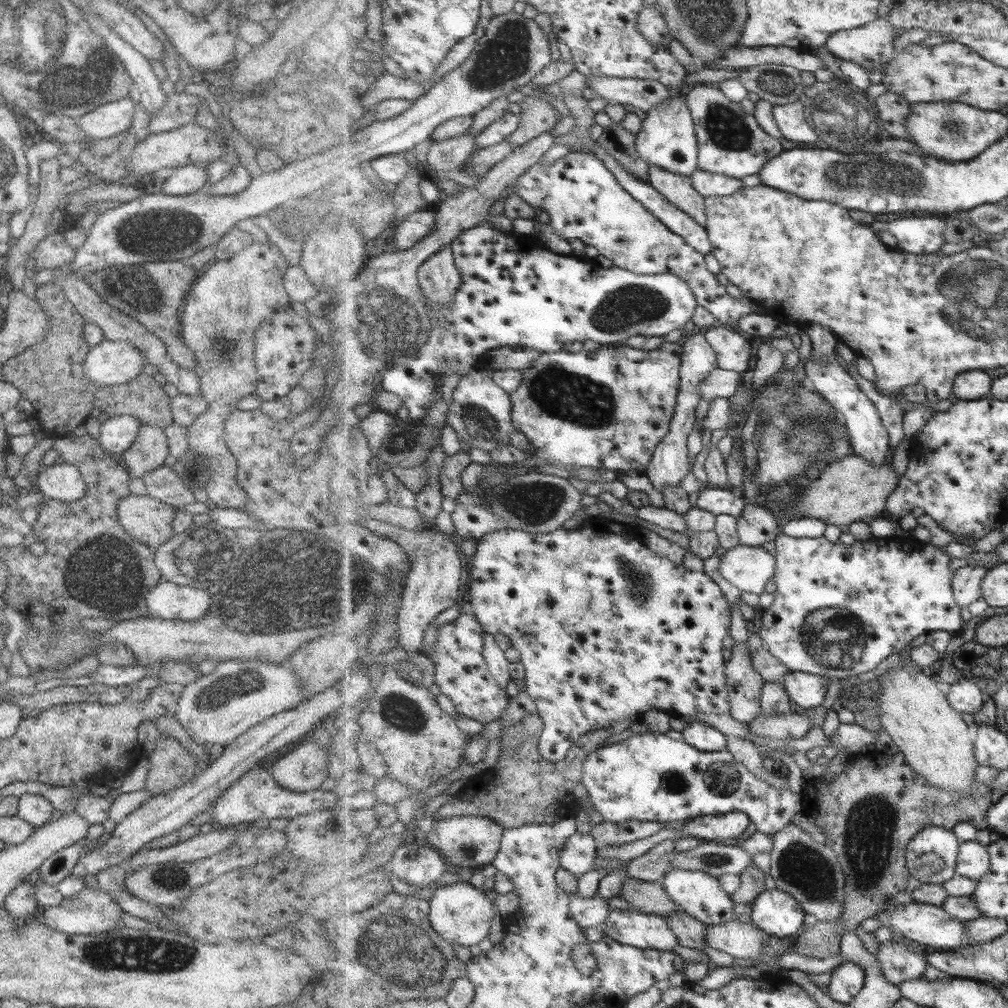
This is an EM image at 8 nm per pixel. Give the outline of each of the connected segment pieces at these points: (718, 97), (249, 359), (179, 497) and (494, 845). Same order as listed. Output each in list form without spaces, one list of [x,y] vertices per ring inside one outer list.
[[[697,84],[688,94],[688,102],[697,123],[702,170],[743,179],[762,173],[766,164],[785,151],[780,139],[762,127],[756,114],[749,114],[741,103],[732,102],[720,88]]]
[[[254,242],[230,259],[212,261],[199,273],[185,297],[180,337],[196,355],[194,373],[200,379],[201,394],[208,402],[206,413],[200,413],[187,427],[188,444],[202,455],[213,456],[208,457],[211,480],[205,490],[210,505],[238,509],[248,504],[246,491],[237,484],[236,457],[224,441],[225,422],[237,409],[238,400],[256,392],[258,370],[253,339],[266,317],[292,304],[282,286],[282,275],[289,266],[277,246]]]
[[[165,463],[142,478],[147,495],[174,506],[188,506],[195,502],[192,492],[179,480],[178,474]]]
[[[457,816],[434,823],[434,829],[427,834],[429,842],[444,856],[469,873],[476,868],[493,865],[497,855],[501,853],[506,828],[493,818],[479,816]]]

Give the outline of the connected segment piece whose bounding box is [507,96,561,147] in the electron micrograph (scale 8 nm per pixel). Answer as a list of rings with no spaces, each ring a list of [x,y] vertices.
[[[527,97],[521,103],[520,110],[521,127],[507,140],[514,146],[524,146],[534,138],[554,130],[560,121],[558,120],[558,117],[561,116],[560,112],[546,98]]]

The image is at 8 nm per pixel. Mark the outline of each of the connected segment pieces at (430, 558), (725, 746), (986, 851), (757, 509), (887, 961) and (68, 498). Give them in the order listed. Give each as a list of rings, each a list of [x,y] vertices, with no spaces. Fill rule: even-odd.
[[[371,518],[368,522],[364,522],[364,527],[372,529],[380,536],[395,540],[399,542],[410,556],[410,571],[406,580],[406,586],[403,594],[402,609],[400,609],[400,644],[409,654],[421,653],[424,646],[424,640],[426,640],[426,630],[430,628],[430,624],[440,617],[440,614],[445,613],[446,610],[454,607],[458,604],[460,596],[462,597],[462,572],[464,572],[464,564],[462,564],[462,558],[460,558],[461,547],[459,546],[456,536],[450,536],[448,534],[440,533],[438,530],[412,530],[407,529],[402,525],[396,525],[390,523],[390,521],[384,521],[376,518]]]
[[[689,720],[685,731],[685,741],[704,752],[722,752],[729,750],[730,738],[706,722]]]
[[[979,841],[961,843],[958,874],[968,878],[984,878],[993,867],[990,846],[983,846]]]
[[[748,504],[739,518],[739,534],[742,545],[763,547],[782,534],[780,518],[766,506]]]
[[[883,942],[878,953],[879,960],[885,965],[885,975],[892,984],[901,986],[908,980],[918,980],[928,970],[929,959],[898,944]]]
[[[66,462],[42,468],[36,475],[38,490],[55,503],[69,503],[86,495],[86,484],[76,466]]]

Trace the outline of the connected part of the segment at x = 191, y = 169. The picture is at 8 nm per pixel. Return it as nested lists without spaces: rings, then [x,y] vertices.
[[[188,163],[177,166],[162,185],[161,193],[180,196],[180,194],[190,194],[207,187],[207,167]]]

